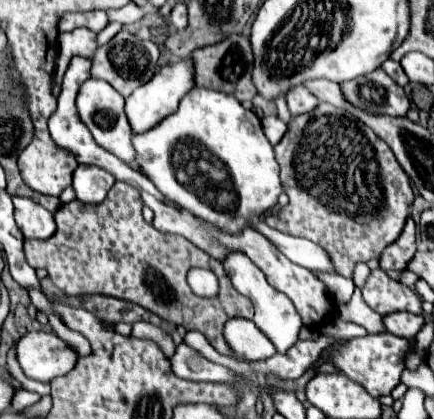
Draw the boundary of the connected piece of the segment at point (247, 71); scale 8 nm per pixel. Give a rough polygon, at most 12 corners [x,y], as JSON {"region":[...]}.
{"region":[[231,34],[191,54],[197,86],[253,100],[251,42]]}

